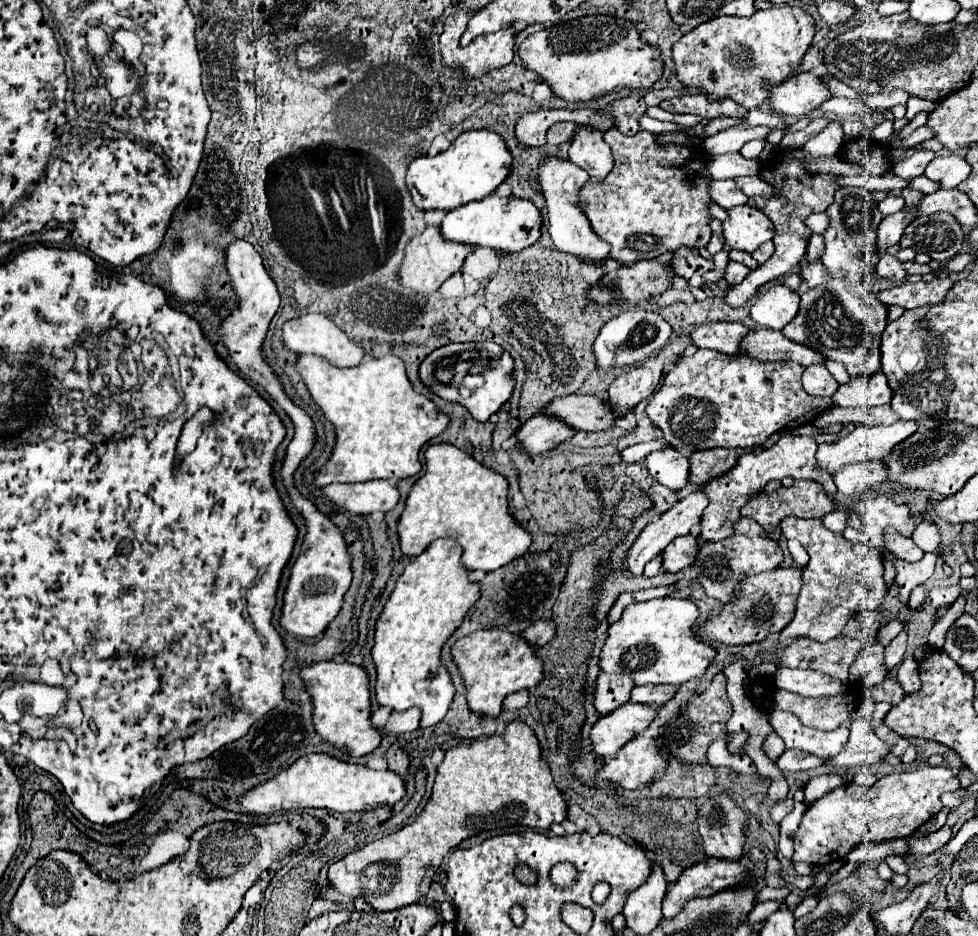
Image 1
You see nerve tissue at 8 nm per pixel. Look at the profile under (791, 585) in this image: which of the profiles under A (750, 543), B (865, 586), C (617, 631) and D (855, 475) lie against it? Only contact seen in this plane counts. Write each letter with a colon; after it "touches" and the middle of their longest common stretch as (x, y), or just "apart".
A: touches (746, 578)
B: touches (796, 601)
C: touches (706, 640)
D: apart

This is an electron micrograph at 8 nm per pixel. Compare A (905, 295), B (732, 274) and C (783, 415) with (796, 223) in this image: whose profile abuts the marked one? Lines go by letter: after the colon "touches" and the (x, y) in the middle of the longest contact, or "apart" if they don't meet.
A: apart
B: touches (740, 282)
C: apart

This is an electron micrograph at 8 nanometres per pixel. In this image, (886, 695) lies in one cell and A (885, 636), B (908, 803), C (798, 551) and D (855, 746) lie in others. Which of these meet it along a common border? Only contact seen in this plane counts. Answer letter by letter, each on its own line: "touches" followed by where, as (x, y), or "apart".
A: apart
B: apart
C: apart
D: touches (884, 702)

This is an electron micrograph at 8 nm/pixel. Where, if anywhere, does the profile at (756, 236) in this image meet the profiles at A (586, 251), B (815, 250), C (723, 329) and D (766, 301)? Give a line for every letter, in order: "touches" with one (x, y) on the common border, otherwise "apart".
A: apart
B: apart
C: apart
D: apart

